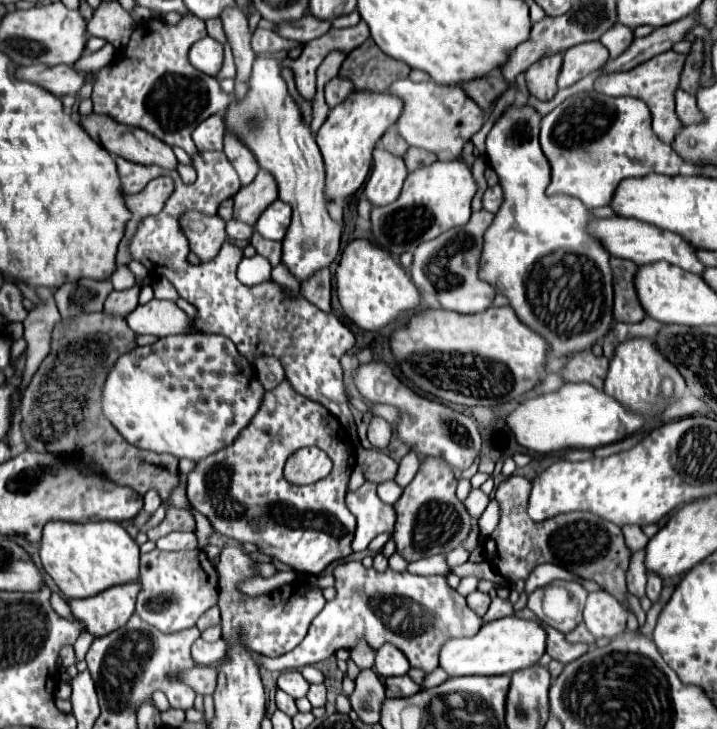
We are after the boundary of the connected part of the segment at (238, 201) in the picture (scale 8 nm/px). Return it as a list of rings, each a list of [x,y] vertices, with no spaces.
[[[260,171],[252,183],[240,187],[240,191],[234,195],[234,213],[232,219],[242,221],[246,225],[254,225],[258,221],[258,215],[274,201],[278,199],[278,189],[274,179]]]

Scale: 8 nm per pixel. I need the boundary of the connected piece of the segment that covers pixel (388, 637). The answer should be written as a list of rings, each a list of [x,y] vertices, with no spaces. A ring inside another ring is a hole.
[[[360,561],[340,563],[334,569],[336,579],[336,597],[328,601],[320,615],[312,621],[308,635],[304,641],[290,653],[268,659],[264,655],[254,653],[254,661],[260,667],[270,671],[284,669],[300,669],[304,665],[318,663],[322,659],[332,657],[338,649],[352,649],[360,641],[366,641],[374,651],[382,647],[386,641],[394,643],[410,661],[412,667],[420,667],[430,673],[438,667],[438,651],[446,639],[452,637],[470,637],[476,635],[482,627],[482,617],[476,615],[466,599],[448,585],[442,575],[414,575],[410,571],[376,571],[366,569]],[[412,601],[418,603],[426,611],[426,619],[418,627],[418,635],[412,637]]]

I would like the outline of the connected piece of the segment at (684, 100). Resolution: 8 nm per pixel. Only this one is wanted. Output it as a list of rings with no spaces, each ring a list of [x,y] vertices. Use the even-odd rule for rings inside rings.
[[[676,89],[674,93],[674,99],[676,99],[676,111],[678,111],[678,119],[682,123],[694,123],[694,115],[698,115],[698,109],[696,109],[696,97],[682,91],[682,89]]]

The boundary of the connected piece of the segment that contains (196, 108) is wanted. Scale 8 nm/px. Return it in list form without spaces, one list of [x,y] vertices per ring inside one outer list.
[[[184,17],[178,25],[168,25],[160,19],[138,23],[128,47],[118,53],[112,65],[100,69],[98,79],[94,79],[94,113],[140,127],[170,147],[188,147],[186,151],[196,155],[198,149],[190,137],[194,127],[230,103],[230,95],[220,91],[218,79],[198,75],[188,61],[188,49],[202,37],[206,37],[206,25],[198,17]]]

